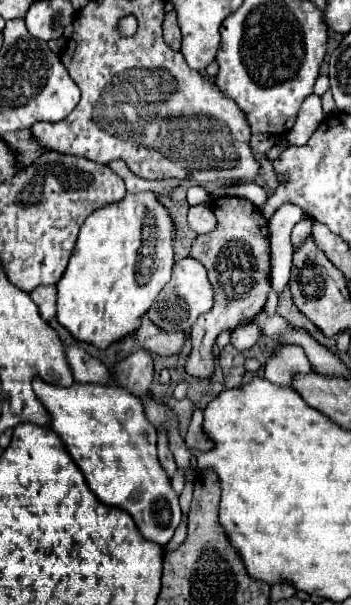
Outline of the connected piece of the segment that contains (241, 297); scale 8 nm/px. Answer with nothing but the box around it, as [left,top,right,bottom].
[186,196,270,380]

